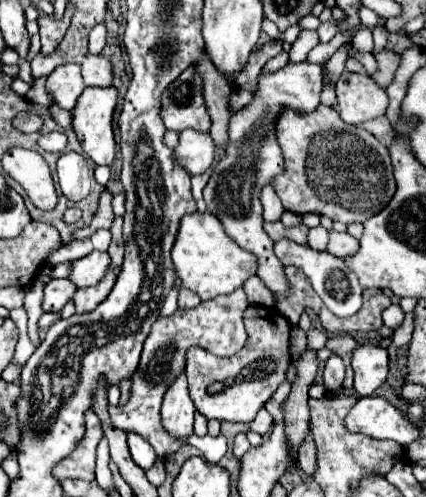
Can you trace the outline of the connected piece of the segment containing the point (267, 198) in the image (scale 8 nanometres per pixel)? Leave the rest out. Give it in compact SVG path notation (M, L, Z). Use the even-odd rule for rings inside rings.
M270 184L262 190L262 206L264 206L264 220L266 222L278 222L280 220L284 208L282 208L280 198L276 196L276 192Z

